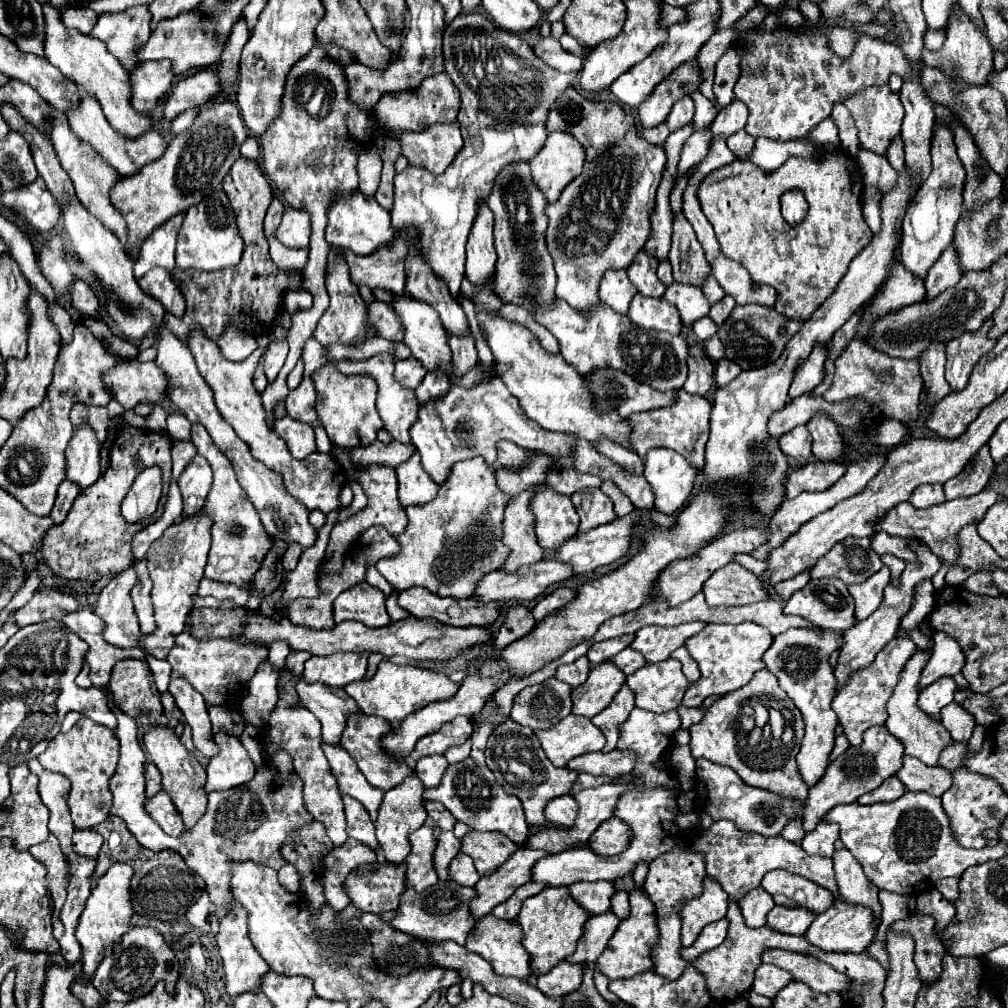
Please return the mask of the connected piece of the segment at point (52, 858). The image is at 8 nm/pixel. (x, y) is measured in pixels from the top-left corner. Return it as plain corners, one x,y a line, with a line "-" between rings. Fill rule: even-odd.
53,833
49,835
49,839
45,843
29,847
29,853
47,867
47,883
49,883
49,893
53,899
53,937
61,939
63,925
59,921
59,911
67,897
67,881
65,881
67,859
61,853
61,847

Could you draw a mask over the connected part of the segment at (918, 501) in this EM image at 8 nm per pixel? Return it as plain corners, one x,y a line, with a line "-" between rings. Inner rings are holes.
939,483
937,485
919,485
913,489
913,493
909,497
909,503
913,507
931,507
931,505
937,505
943,501
945,501
943,487

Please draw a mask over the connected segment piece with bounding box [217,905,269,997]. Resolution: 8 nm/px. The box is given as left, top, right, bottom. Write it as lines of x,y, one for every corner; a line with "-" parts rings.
233,905
233,909
221,919
221,929
217,933
217,947
219,947
221,959
223,959
223,967
225,967
227,995
237,997
241,993
259,991
259,979
269,971
269,965
265,963
265,959
261,959
261,955
257,953
257,949
249,941
247,911
241,905

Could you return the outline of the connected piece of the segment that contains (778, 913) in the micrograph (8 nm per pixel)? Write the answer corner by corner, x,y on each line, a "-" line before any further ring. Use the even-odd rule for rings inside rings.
773,907
767,913
767,927
787,935
803,935
809,925
815,921
815,913
807,909
789,909
789,907

